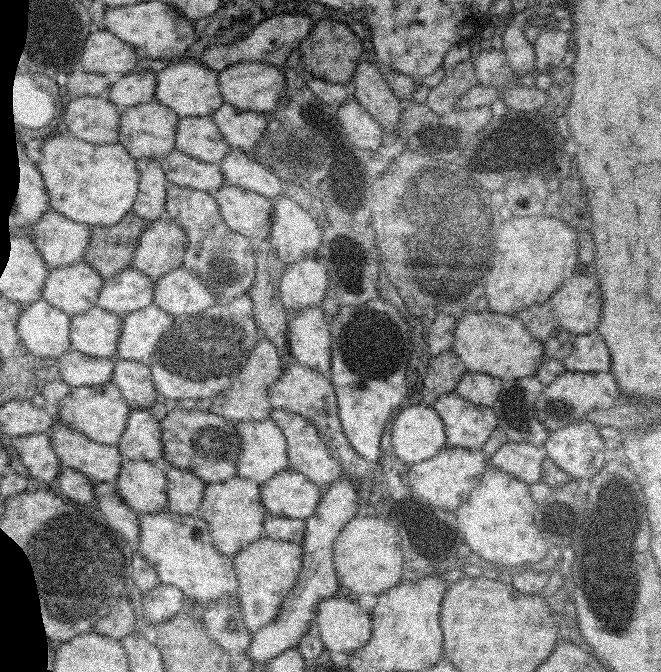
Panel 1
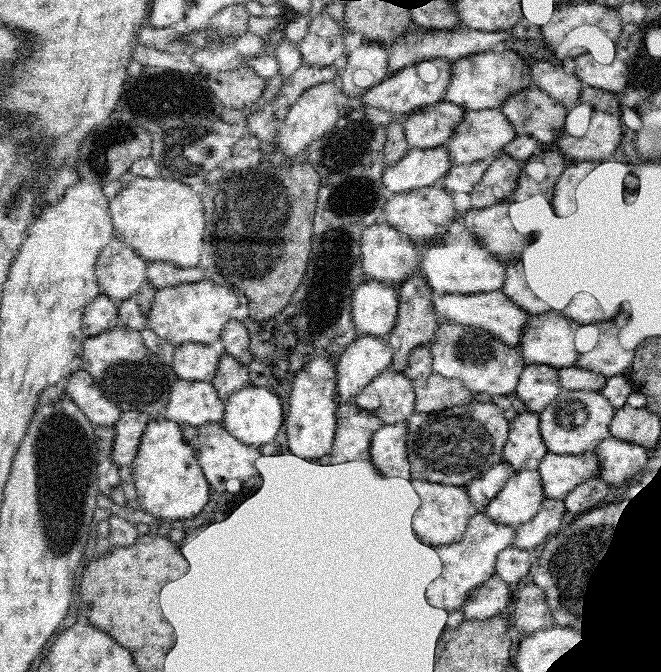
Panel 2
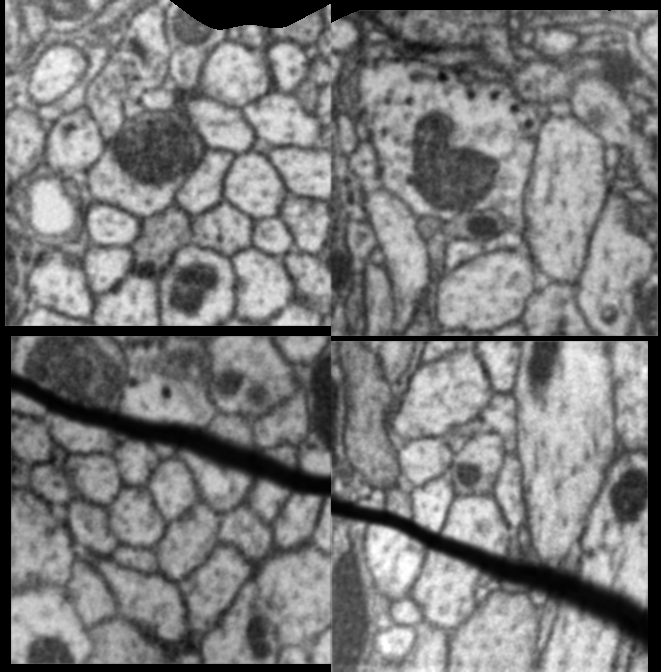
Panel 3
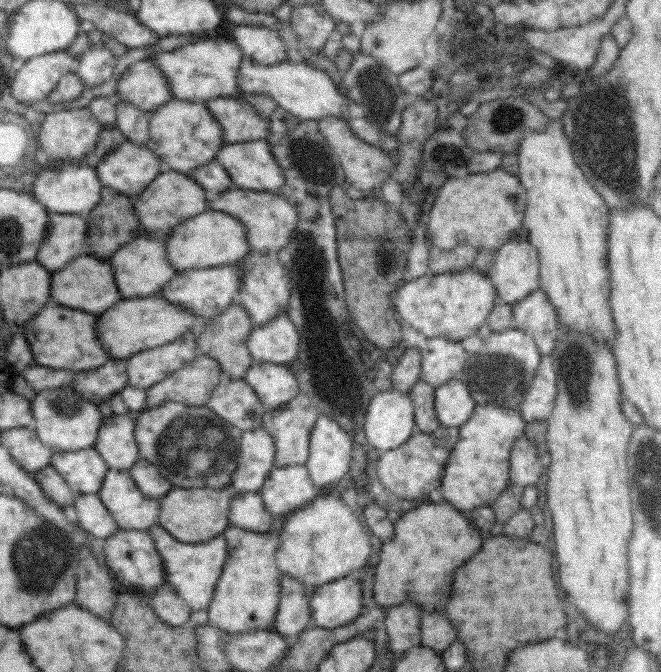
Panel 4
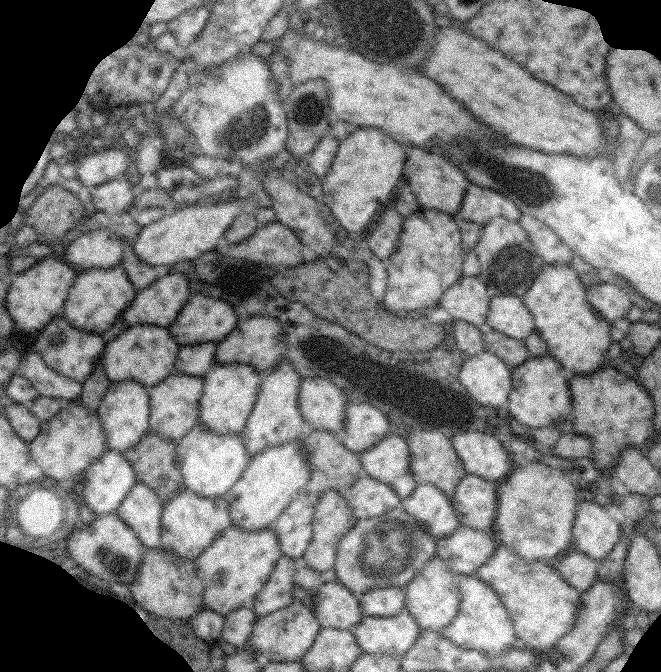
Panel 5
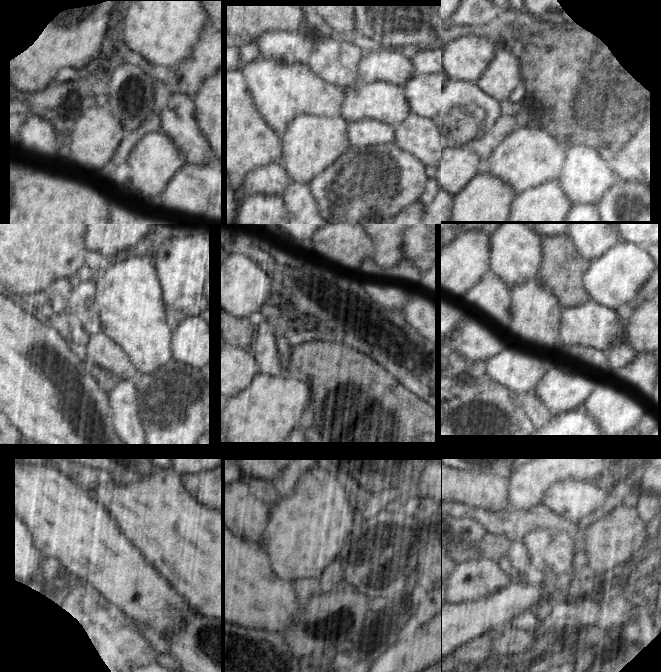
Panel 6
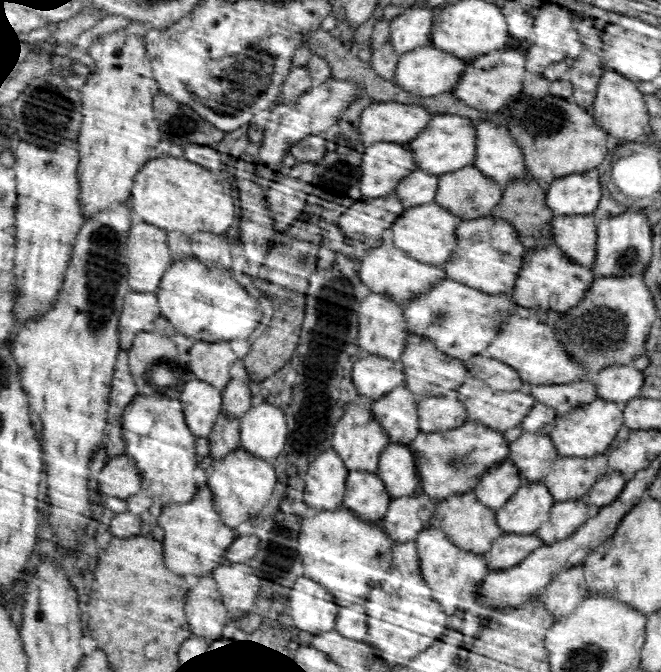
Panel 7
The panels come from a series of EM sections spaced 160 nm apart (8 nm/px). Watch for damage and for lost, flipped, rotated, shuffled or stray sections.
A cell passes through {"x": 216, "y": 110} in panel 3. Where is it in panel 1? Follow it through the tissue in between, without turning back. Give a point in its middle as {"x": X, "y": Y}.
{"x": 148, "y": 130}

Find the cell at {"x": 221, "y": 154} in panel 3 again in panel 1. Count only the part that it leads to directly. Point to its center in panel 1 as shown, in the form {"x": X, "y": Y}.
{"x": 149, "y": 203}

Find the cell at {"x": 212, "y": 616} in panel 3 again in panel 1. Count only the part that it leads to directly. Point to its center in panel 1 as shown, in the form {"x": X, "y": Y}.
{"x": 178, "y": 546}

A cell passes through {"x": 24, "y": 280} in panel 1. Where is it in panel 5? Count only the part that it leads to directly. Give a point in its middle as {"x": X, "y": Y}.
{"x": 167, "y": 586}

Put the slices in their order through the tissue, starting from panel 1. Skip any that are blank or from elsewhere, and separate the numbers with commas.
1, 2, 6, 4, 5, 7, 3

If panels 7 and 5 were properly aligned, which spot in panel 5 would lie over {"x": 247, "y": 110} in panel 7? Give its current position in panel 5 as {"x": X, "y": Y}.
{"x": 251, "y": 169}

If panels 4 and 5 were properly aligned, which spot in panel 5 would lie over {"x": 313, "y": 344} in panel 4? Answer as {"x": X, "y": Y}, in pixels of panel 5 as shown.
{"x": 372, "y": 392}

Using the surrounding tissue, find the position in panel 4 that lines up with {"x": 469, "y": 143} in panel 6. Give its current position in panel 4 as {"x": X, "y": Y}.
{"x": 73, "y": 384}

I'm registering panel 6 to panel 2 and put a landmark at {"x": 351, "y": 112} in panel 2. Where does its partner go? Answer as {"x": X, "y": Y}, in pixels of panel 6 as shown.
{"x": 522, "y": 471}

